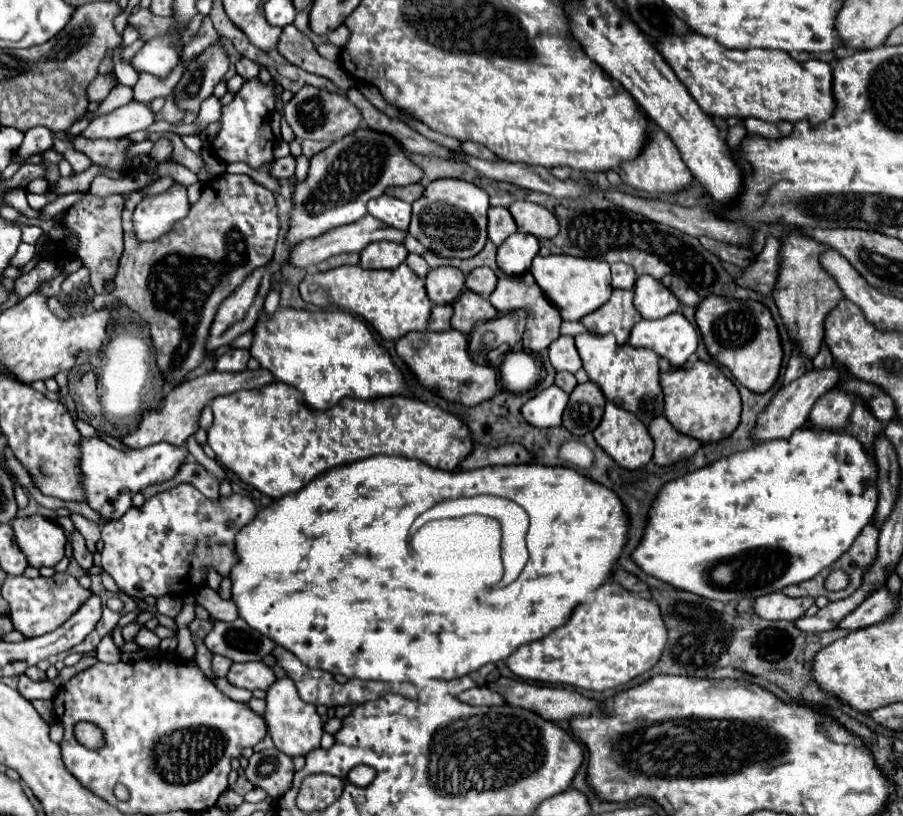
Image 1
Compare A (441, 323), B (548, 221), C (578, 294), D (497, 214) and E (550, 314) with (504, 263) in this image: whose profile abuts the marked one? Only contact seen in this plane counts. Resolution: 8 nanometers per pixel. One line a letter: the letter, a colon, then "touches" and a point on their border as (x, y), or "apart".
A: apart
B: touches (529, 234)
C: touches (531, 261)
D: touches (506, 238)
E: touches (510, 276)

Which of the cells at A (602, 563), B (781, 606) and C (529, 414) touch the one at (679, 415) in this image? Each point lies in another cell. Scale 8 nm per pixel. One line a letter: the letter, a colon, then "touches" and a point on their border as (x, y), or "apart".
A: apart
B: apart
C: apart

